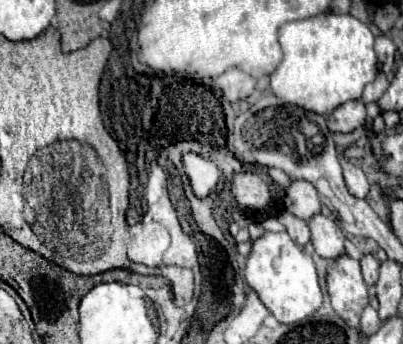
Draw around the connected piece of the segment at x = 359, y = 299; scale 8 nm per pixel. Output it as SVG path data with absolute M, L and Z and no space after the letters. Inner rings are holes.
M340 256L334 268L328 268L328 294L332 308L340 314L340 318L350 326L358 328L360 314L368 306L368 286L360 272L360 262L350 256Z

